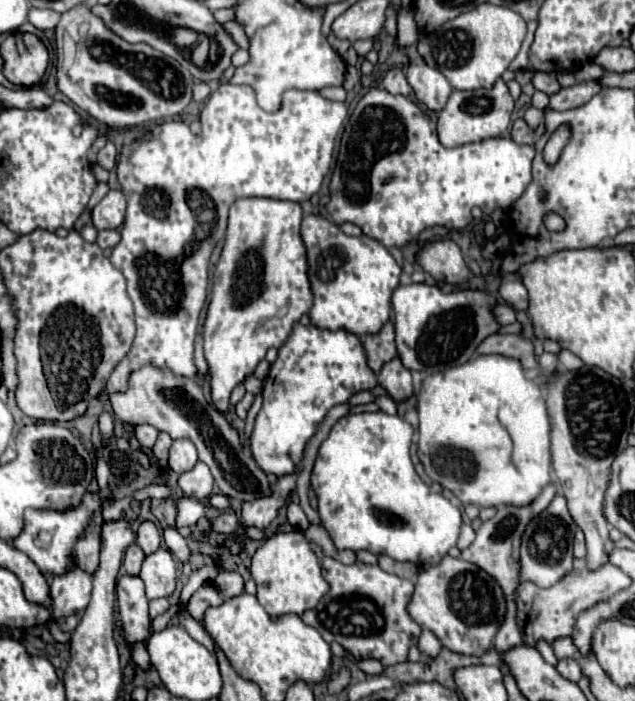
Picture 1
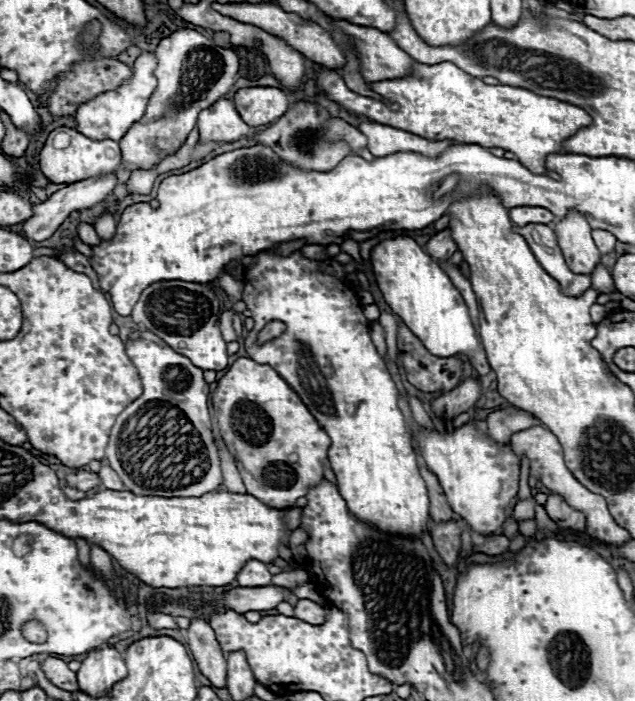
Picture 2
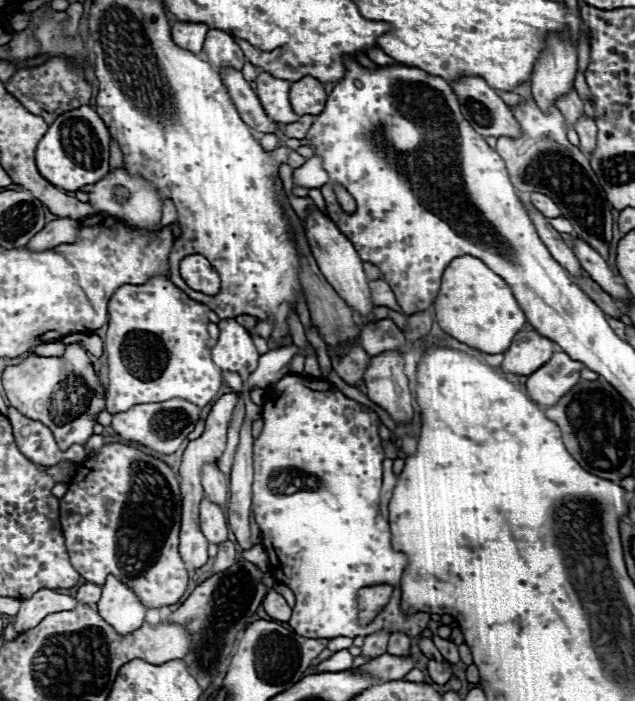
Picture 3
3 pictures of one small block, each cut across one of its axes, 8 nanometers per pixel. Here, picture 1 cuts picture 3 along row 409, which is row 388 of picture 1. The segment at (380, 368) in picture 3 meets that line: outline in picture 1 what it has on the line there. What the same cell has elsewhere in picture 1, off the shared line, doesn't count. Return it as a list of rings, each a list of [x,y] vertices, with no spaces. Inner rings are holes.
[[[398,358],[386,362],[378,374],[378,384],[396,402],[406,402],[412,396],[412,376]]]

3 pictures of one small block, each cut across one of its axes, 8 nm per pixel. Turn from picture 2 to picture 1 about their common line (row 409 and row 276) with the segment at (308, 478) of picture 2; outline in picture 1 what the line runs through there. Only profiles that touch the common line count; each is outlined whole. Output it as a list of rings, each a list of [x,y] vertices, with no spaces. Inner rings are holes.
[[[240,198],[230,206],[228,230],[222,256],[216,264],[214,286],[204,322],[204,354],[210,370],[212,402],[218,410],[230,408],[230,394],[236,384],[250,376],[256,364],[266,356],[268,348],[280,348],[290,336],[290,328],[312,308],[312,292],[306,274],[306,248],[300,238],[302,208],[298,202],[272,198]]]

